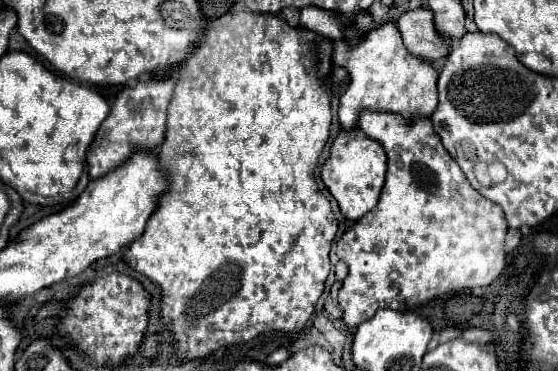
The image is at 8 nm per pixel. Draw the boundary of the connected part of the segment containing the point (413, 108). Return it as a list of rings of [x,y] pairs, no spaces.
[[[386,22],[370,30],[358,46],[348,46],[344,40],[334,42],[332,64],[344,66],[350,72],[350,86],[342,94],[338,108],[340,126],[344,130],[358,126],[358,112],[362,108],[400,112],[410,118],[414,114],[430,116],[438,106],[438,70],[430,60],[408,54],[396,22]]]

